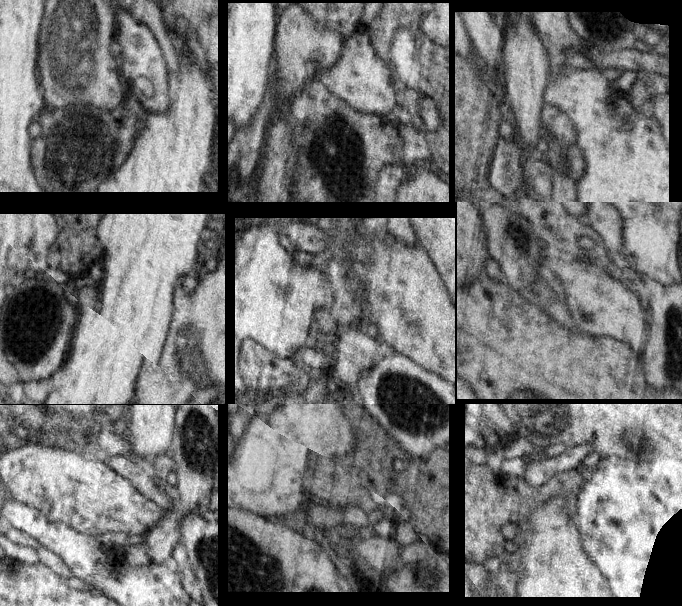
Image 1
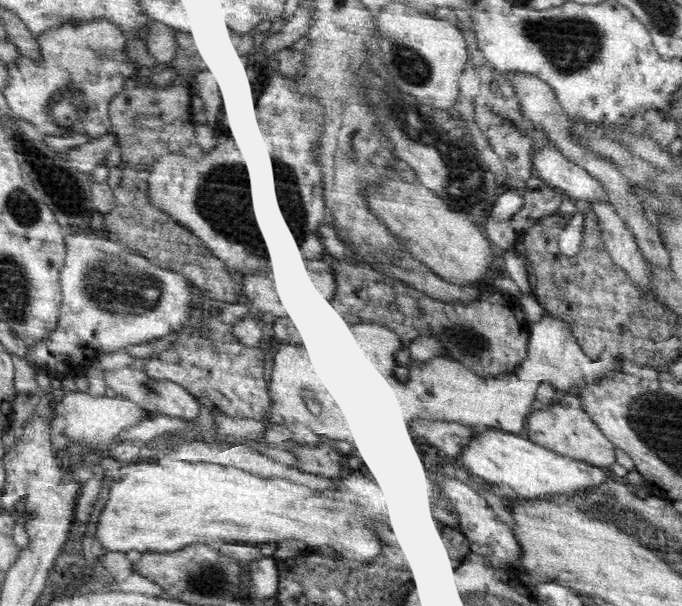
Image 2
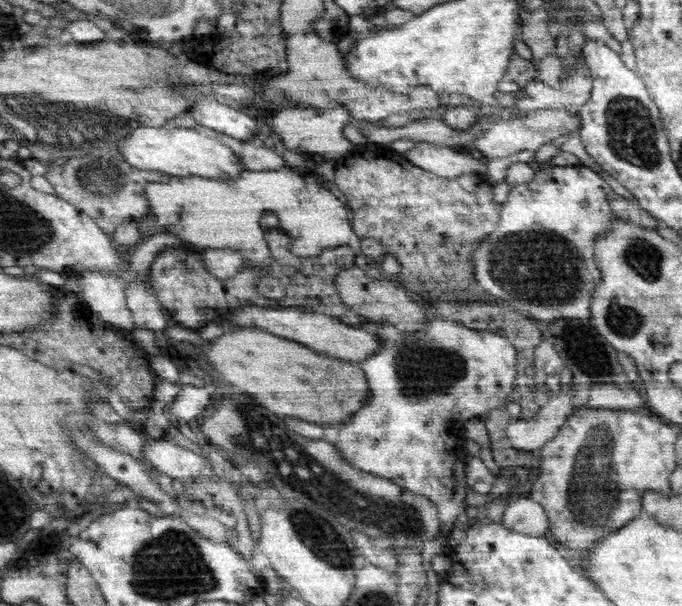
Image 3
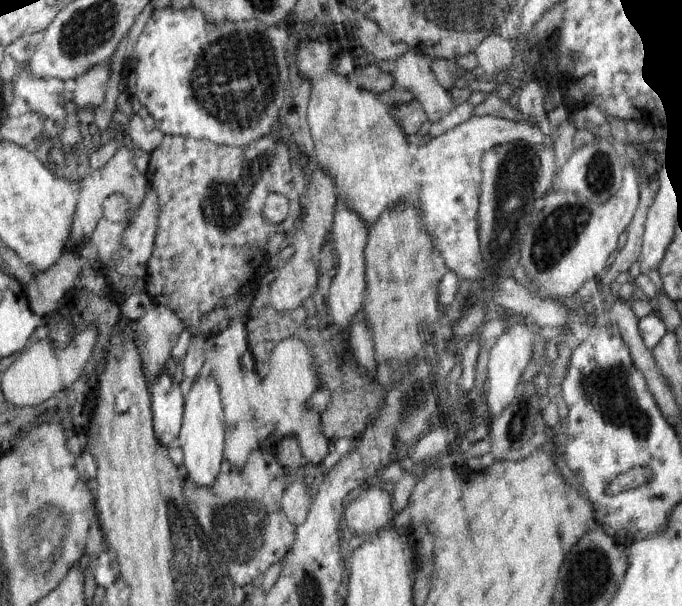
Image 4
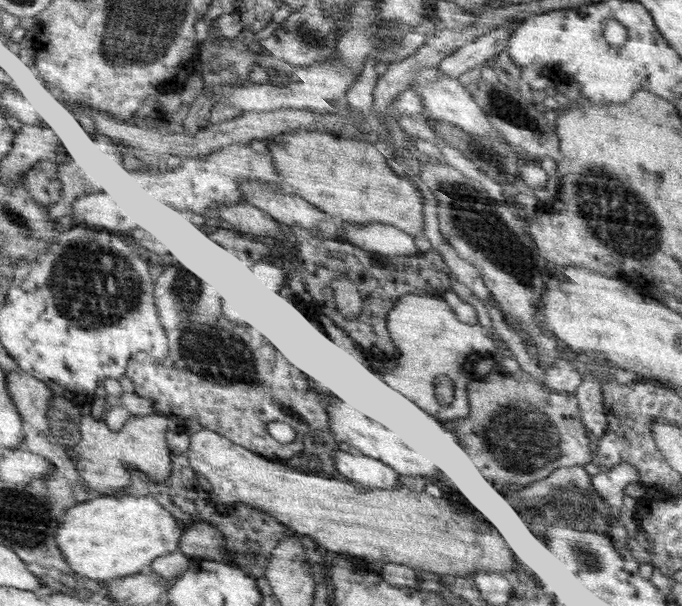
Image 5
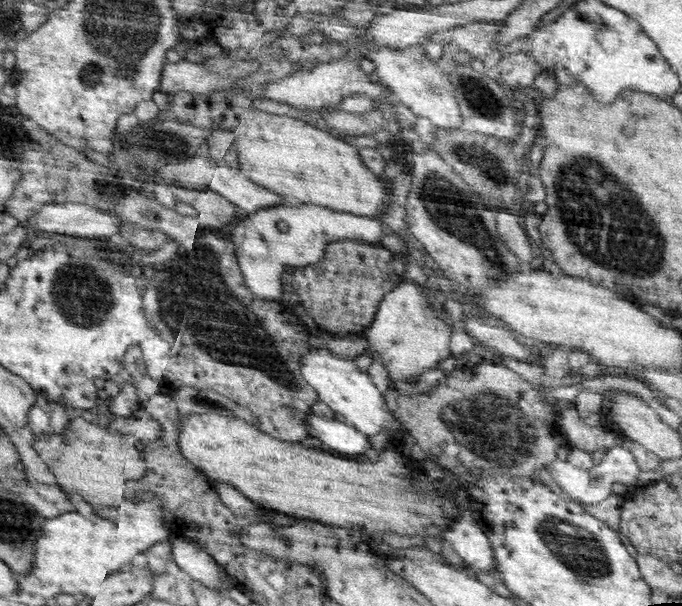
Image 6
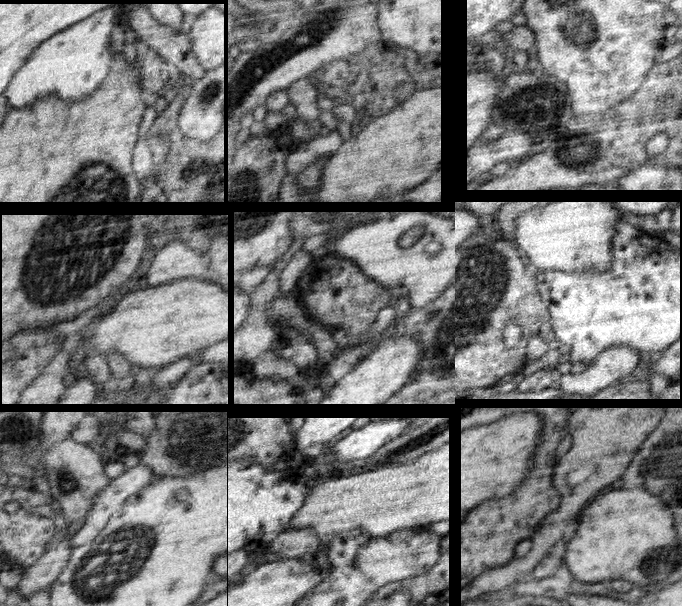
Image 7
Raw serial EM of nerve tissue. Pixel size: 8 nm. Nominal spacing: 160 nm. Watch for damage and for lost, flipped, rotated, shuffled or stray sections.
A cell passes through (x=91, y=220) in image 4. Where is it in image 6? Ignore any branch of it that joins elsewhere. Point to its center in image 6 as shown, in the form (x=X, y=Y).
(x=88, y=462)

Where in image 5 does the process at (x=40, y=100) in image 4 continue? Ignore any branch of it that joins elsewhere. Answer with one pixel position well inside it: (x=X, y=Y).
(x=18, y=469)

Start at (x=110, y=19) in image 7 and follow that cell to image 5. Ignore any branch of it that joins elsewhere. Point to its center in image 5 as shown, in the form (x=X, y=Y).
(x=568, y=44)

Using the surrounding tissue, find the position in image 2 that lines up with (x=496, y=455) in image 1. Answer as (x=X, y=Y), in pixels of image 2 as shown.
(x=222, y=125)

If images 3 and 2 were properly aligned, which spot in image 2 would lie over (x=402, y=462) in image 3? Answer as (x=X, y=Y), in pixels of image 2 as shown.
(x=299, y=108)

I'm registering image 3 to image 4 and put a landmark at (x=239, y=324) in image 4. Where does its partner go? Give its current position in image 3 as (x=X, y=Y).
(x=313, y=219)

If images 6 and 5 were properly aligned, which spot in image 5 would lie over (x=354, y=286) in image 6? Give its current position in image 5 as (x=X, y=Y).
(x=370, y=287)

